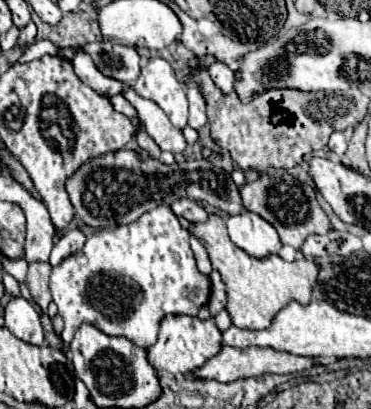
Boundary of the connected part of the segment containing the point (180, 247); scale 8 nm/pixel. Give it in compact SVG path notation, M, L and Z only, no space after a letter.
M160 205L144 213L138 221L130 225L102 229L88 237L84 249L66 257L58 267L52 269L50 291L54 303L58 305L58 315L64 319L64 331L60 333L62 341L70 345L76 329L82 323L90 323L106 335L126 337L138 347L148 349L156 343L160 321L166 315L196 317L210 299L210 277L198 271L192 249L188 245L188 237L190 233L182 229L178 217L170 211L168 205Z

